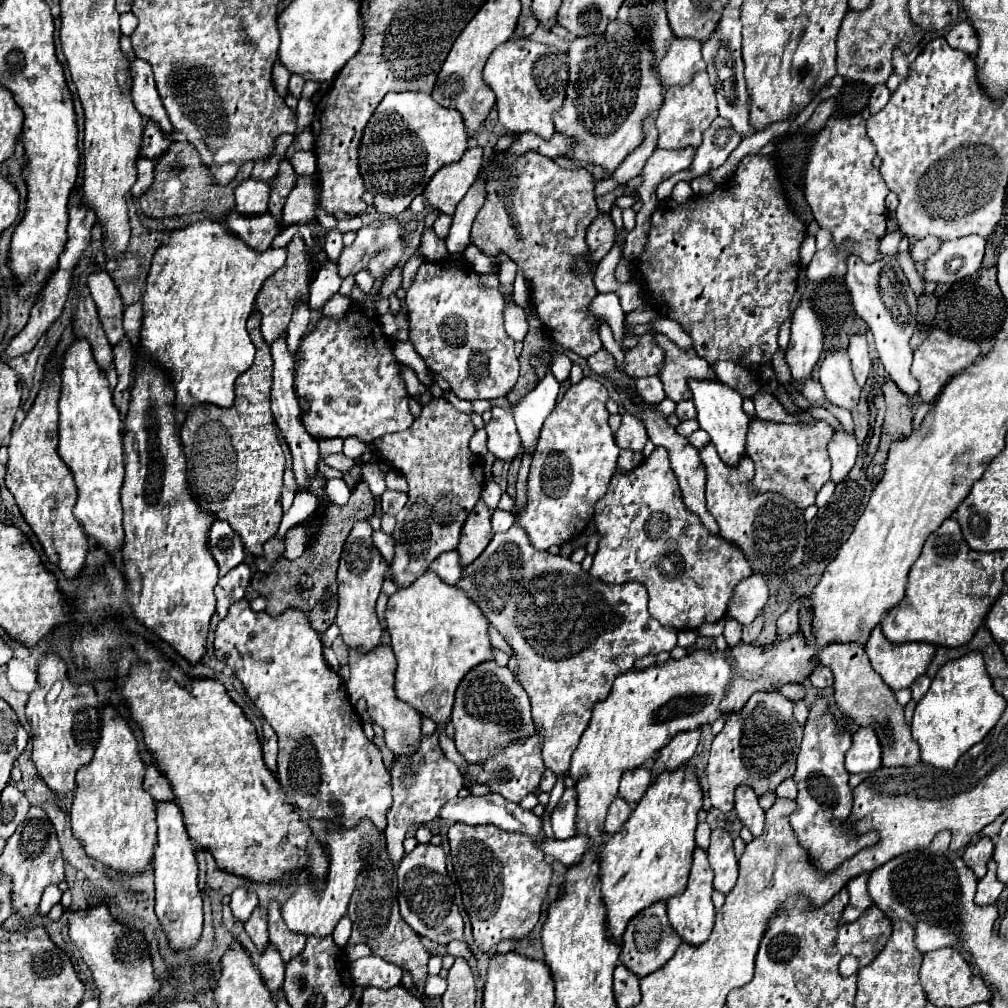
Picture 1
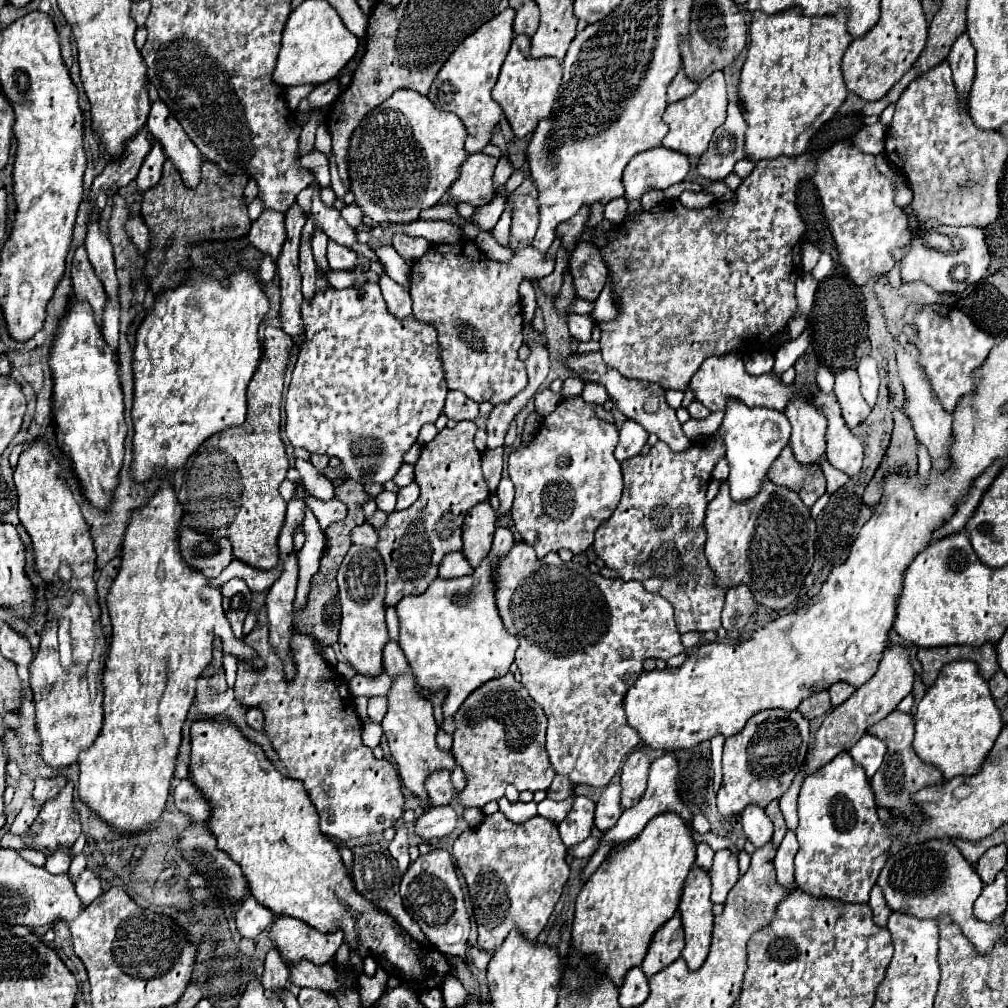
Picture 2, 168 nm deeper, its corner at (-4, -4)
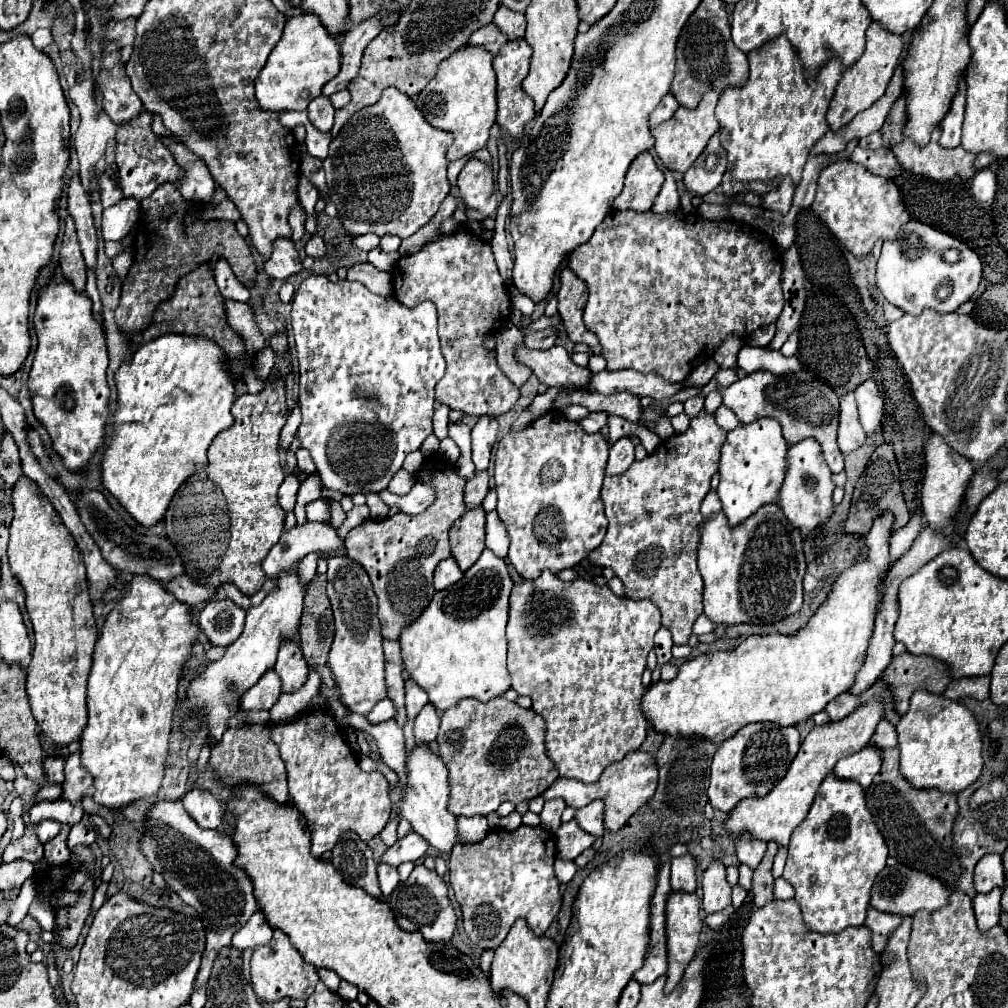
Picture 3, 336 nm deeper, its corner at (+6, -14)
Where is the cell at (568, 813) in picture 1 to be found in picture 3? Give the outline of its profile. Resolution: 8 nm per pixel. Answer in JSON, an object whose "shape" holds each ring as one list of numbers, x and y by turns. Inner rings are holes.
{"shape":[[570,820,562,824,556,832,556,848,558,858,564,860,576,860,584,850,588,850,594,844,594,836,586,834,582,828,578,828,576,820]]}

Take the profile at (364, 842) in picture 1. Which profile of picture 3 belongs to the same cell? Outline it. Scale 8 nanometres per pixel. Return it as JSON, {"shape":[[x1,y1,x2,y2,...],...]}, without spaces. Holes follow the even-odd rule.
{"shape":[[274,930,274,938,272,938,270,944,254,950,252,962,250,962,250,976,252,976,254,992,266,1004,274,1004,282,998,306,1000,306,996,310,996,314,992,314,986,320,980,316,968,306,964,298,950,292,950,292,944,290,944,288,936,280,930]]}

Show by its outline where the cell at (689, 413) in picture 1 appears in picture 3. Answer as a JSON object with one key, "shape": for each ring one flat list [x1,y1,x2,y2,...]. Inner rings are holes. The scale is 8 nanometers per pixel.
{"shape":[[692,396,692,398,688,398,688,400,684,402,684,412,686,412,690,418,694,418,694,416,702,410,702,406,704,406,704,396]]}

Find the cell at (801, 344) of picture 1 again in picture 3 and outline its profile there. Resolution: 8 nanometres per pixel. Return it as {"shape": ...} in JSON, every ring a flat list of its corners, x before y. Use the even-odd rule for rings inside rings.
{"shape":[[802,440,788,450,788,472,786,472,786,482,780,492,780,508,784,516,794,524,794,528,800,530,804,538,808,538,818,526,830,520,834,514,834,502,832,502,832,492,834,492,834,482,832,482,832,472,824,462,820,444,810,440]]}

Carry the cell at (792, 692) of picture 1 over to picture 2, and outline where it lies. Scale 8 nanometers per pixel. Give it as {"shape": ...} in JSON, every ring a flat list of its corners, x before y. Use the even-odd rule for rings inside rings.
{"shape":[[820,690,820,692,814,692,812,696,808,696,806,700,800,702,798,706,798,712,806,718,806,720,812,720,816,716,822,716,824,712,828,712,832,708,830,704,830,696,826,690]]}

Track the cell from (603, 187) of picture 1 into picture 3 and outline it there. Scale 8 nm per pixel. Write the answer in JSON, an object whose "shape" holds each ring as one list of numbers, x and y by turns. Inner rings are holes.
{"shape":[[642,152,642,156,636,156,636,160,630,164,624,180,624,190,614,200,614,208,646,212,652,208,662,184,664,174,652,156,648,152]]}

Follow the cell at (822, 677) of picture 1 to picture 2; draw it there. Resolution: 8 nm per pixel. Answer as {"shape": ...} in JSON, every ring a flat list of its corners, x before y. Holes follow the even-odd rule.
{"shape":[[834,682,834,684,828,688,828,694,830,694,832,706,840,706,844,700,850,698,852,692,854,692,852,684,848,684,848,682]]}

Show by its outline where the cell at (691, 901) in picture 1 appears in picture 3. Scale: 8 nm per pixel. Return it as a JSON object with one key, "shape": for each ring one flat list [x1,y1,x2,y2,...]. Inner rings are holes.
{"shape":[[672,892,666,902,666,952,668,952,668,970,666,970,666,986,664,986,666,994,670,994,676,988,686,966,692,962,700,942,702,928,704,928,704,922,700,916,698,896,688,892]]}

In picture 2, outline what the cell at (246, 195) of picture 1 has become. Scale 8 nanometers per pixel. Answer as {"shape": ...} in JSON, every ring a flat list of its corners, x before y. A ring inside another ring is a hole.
{"shape":[[262,210,258,220,252,222,246,238,260,252,266,252,276,260,282,250,282,244,284,244,284,234,286,234,284,232,284,214,280,214,276,210]]}

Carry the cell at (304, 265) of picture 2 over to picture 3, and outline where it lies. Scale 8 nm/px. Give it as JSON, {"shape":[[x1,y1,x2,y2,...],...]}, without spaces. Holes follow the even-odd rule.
{"shape":[[298,206,298,208,294,208,294,212,290,214,290,228,292,228,292,240,294,242,298,242,298,240,302,240,302,236,304,236,304,222,306,222,306,214,304,214,304,208,302,206]]}

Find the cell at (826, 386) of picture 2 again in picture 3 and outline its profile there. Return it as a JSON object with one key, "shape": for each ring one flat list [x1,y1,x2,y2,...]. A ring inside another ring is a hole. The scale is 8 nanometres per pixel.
{"shape":[[744,344,738,352,738,366,746,374,754,370,772,370,774,374,800,370,800,362,796,356,782,356,780,352,768,348,754,348,748,344]]}

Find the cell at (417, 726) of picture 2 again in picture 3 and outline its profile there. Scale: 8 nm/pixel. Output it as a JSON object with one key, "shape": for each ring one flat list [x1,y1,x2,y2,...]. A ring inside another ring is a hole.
{"shape":[[416,746,408,758,408,792,404,804,398,806,398,812,412,824,416,834,428,840,442,854,450,854,456,844,460,844,456,816,448,812,450,784,448,784,448,768,442,764,442,758,432,754,428,746]]}

